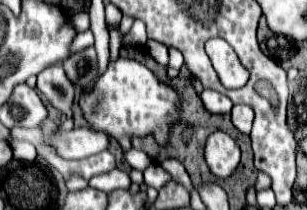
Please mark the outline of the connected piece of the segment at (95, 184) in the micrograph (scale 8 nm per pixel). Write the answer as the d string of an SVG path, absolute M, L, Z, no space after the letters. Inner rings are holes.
M114 168L112 172L98 174L98 176L90 178L90 186L108 194L108 192L114 192L118 188L130 188L130 176L118 168Z

